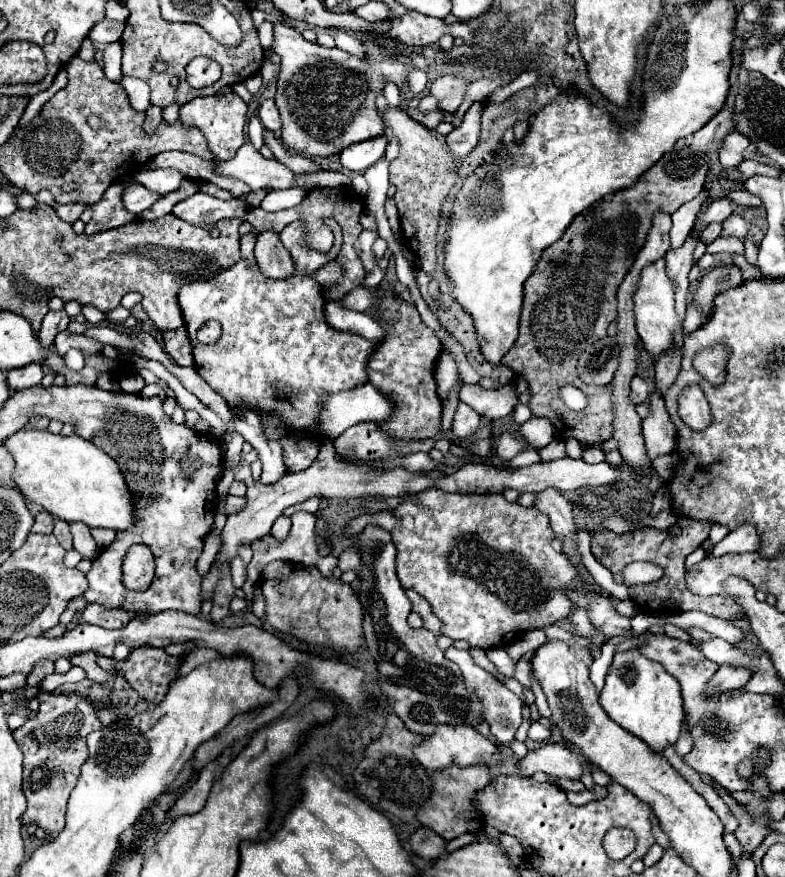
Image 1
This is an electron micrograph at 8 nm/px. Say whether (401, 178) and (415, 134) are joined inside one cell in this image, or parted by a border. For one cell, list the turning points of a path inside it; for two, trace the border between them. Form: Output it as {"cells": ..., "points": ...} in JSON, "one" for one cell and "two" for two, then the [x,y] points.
{"cells":"one","points":[[411,154]]}

